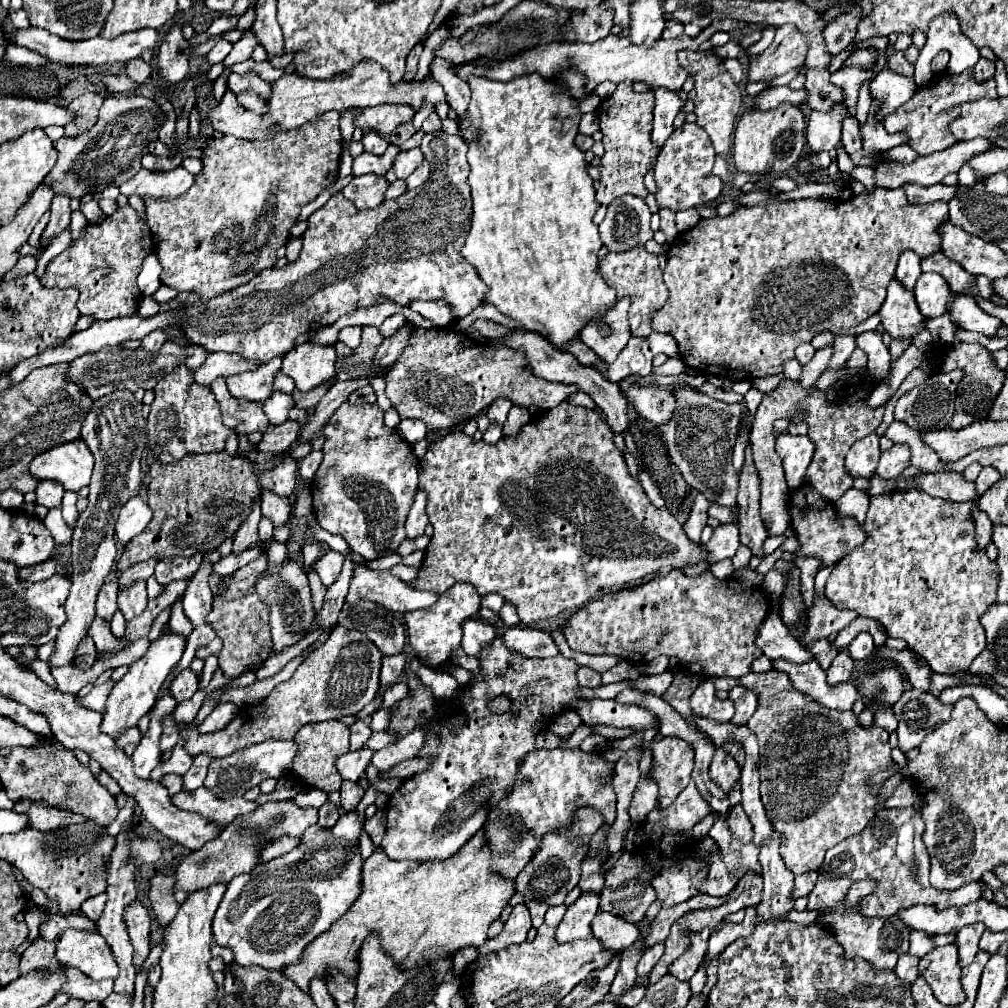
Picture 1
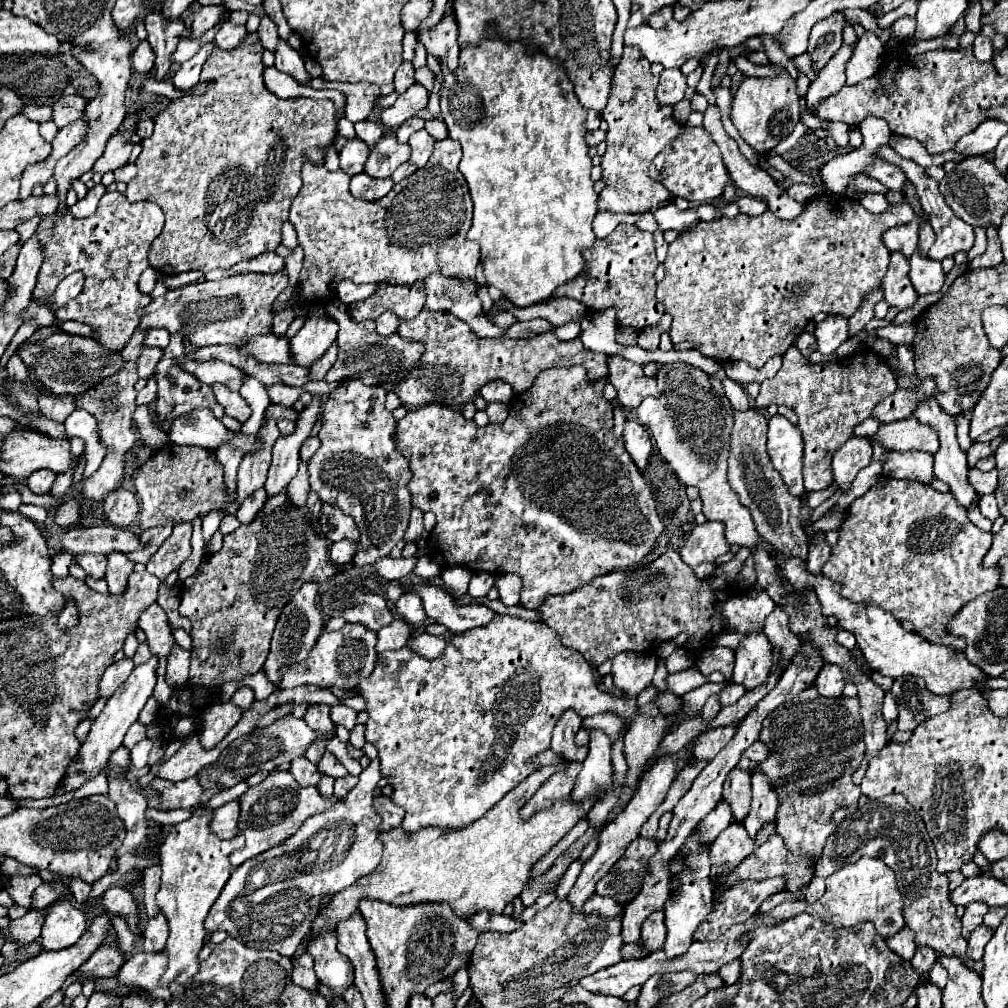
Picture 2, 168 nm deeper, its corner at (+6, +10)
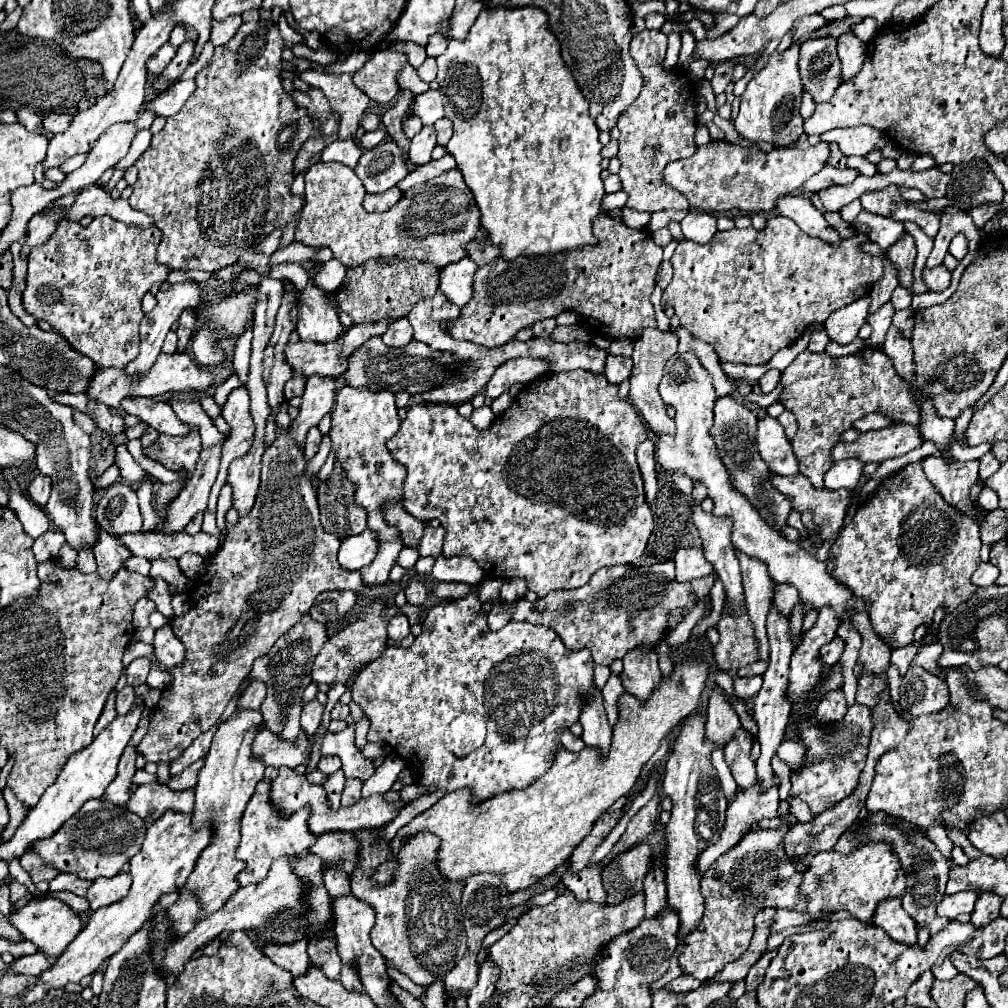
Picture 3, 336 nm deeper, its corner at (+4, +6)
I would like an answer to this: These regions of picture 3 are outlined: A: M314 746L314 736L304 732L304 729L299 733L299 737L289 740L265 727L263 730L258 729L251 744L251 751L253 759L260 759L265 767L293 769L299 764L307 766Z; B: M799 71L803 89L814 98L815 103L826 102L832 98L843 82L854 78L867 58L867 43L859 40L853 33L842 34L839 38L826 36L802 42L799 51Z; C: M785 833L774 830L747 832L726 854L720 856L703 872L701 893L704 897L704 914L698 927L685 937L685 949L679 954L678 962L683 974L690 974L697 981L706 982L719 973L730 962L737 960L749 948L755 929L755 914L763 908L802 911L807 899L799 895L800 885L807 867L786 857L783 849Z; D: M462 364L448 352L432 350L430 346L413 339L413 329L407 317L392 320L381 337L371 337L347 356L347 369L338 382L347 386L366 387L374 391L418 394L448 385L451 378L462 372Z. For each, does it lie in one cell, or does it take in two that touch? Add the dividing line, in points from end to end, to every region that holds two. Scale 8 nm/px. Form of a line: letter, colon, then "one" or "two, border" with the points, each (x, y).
A: one
B: two, border (837, 39), (836, 52), (839, 59), (839, 79), (841, 82)
C: one
D: two, border (381, 336), (382, 341), (393, 348), (401, 348), (412, 339)

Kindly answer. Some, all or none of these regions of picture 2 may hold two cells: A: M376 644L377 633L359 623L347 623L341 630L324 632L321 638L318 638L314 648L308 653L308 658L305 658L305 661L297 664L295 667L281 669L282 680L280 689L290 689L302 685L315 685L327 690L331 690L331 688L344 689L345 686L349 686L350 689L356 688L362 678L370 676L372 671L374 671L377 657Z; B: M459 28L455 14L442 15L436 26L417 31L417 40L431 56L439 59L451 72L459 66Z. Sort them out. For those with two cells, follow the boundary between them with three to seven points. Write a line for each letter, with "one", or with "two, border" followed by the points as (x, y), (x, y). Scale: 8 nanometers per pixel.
A: one
B: one

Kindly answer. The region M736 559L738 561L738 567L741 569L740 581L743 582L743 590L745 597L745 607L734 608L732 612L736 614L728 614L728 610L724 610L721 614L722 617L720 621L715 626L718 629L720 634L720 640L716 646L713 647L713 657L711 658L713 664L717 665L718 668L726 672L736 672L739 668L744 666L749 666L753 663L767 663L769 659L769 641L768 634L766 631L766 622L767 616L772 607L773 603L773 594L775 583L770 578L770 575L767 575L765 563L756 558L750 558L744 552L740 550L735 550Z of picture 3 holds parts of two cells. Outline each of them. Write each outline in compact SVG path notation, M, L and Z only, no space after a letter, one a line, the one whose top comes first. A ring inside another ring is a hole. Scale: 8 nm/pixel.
M735 550L735 554L741 569L740 581L743 582L745 610L755 631L757 662L767 663L769 641L766 622L773 603L775 583L770 575L767 575L764 562L750 558L740 550Z
M745 607L734 608L732 612L736 614L728 614L728 610L724 610L721 614L720 621L715 626L720 634L720 640L713 647L713 664L726 672L736 672L739 668L749 666L757 661L757 646L755 642L755 631L750 623L750 619Z

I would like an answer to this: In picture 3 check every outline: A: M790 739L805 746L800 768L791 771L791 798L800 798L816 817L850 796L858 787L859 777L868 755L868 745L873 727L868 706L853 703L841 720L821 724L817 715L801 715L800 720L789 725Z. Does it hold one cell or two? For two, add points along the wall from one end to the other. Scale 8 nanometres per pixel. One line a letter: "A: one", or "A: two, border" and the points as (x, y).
A: one

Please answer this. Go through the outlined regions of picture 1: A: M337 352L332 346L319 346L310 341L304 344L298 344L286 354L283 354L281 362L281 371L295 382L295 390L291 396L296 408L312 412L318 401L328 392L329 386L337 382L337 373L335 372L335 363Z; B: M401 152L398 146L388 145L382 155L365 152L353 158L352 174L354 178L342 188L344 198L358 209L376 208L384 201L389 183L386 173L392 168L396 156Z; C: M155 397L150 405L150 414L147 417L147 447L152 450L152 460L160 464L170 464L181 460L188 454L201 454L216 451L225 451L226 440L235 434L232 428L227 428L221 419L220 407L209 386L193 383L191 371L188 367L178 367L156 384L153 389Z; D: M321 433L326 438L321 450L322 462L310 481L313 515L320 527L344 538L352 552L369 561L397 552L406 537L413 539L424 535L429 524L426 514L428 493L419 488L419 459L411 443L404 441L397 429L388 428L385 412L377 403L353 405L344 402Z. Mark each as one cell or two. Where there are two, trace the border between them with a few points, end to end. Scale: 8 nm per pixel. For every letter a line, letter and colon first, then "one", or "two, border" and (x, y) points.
A: two, border (328, 386), (318, 386), (304, 392), (295, 389)
B: two, border (354, 176), (371, 172), (384, 176)
C: one
D: two, border (418, 486), (404, 523), (404, 531), (407, 536)

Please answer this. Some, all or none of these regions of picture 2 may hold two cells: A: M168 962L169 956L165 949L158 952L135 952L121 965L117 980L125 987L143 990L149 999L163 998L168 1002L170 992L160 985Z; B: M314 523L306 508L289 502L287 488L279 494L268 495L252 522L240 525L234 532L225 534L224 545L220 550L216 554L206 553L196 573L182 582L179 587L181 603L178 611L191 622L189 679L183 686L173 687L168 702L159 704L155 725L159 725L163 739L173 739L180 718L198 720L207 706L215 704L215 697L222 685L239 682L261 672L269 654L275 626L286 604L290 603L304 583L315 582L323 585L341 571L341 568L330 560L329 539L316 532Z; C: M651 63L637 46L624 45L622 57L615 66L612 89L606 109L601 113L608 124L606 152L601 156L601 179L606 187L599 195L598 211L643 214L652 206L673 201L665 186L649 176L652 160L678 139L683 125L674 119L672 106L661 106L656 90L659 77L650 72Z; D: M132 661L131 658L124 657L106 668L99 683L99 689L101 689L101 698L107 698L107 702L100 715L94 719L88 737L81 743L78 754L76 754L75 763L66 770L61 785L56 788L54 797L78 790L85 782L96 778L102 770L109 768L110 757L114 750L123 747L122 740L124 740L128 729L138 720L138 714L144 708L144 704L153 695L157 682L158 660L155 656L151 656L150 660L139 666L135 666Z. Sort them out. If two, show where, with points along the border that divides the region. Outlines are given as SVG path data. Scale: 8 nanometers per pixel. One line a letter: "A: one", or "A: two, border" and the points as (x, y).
A: one
B: one
C: one
D: two, border (135, 666), (126, 680), (108, 698)

